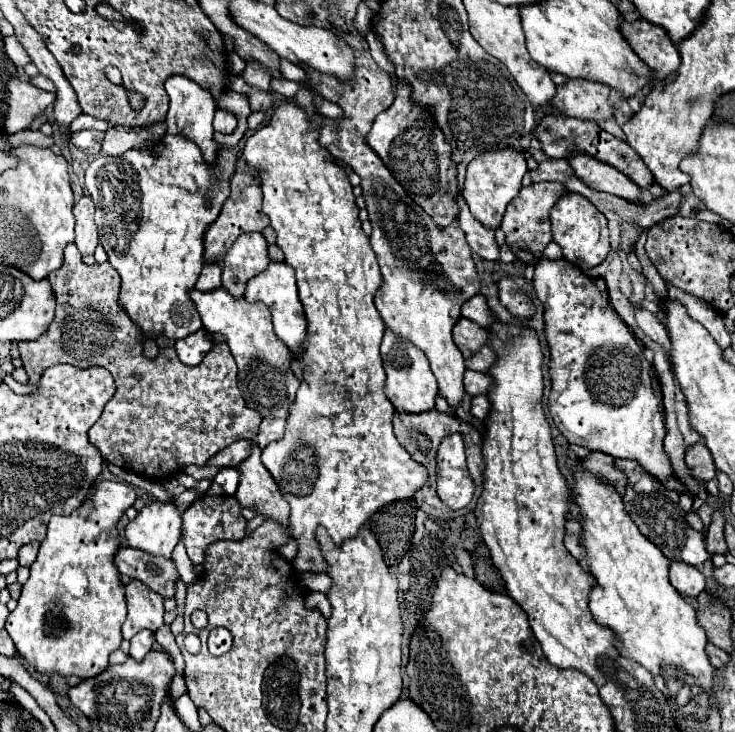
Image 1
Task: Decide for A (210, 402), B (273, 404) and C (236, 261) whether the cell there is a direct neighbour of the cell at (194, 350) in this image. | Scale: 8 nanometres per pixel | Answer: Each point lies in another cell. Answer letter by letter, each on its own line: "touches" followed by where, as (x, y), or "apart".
A: touches (189, 364)
B: touches (206, 330)
C: apart

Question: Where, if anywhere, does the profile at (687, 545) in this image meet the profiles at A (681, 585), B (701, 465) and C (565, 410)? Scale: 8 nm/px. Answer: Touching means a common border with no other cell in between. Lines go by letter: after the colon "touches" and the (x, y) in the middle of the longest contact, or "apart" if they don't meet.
A: touches (683, 562)
B: apart
C: touches (649, 473)

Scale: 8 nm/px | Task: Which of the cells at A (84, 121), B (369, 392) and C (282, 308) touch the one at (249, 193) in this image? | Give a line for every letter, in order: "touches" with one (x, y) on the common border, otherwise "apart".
A: apart
B: touches (261, 199)
C: apart

